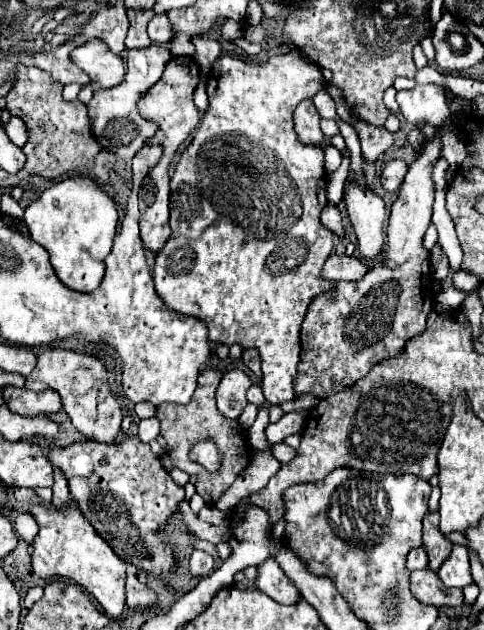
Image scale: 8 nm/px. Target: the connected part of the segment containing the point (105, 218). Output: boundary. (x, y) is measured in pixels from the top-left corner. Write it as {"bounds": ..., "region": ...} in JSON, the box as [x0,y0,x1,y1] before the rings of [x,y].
{"bounds":[23,175,119,293],"region":[[[75,175],[53,183],[25,209],[23,219],[29,227],[31,239],[49,253],[51,265],[63,285],[79,293],[91,293],[99,287],[105,273],[103,259],[111,251],[119,219],[115,201],[101,185],[87,175]]]}

